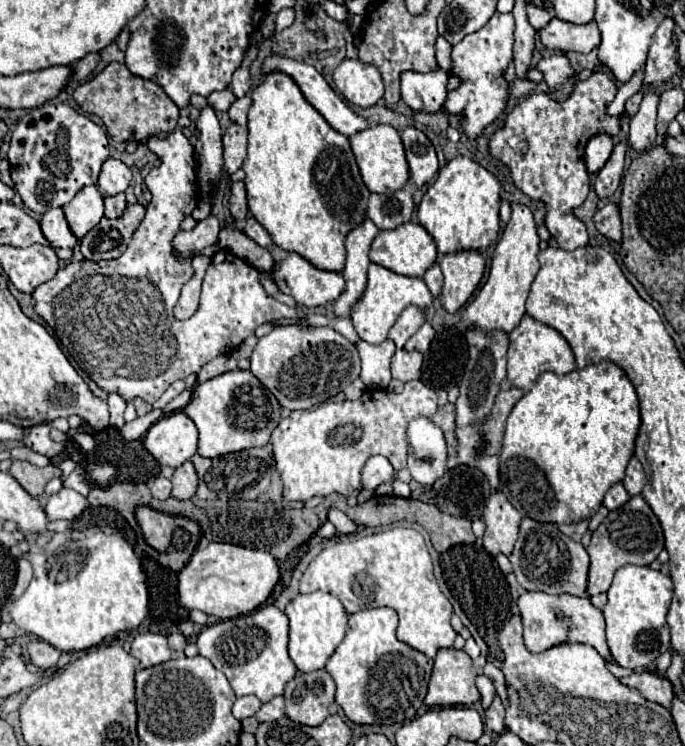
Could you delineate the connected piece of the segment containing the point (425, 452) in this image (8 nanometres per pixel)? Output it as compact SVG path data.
M418 417L406 427L408 435L408 469L420 485L432 485L446 473L448 447L444 431L432 419Z

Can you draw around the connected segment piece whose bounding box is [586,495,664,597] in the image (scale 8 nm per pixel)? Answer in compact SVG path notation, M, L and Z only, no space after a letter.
M642 495L630 497L628 503L610 511L608 517L592 533L592 541L588 547L588 555L590 555L590 571L588 571L588 587L586 587L588 597L608 591L616 569L630 563L650 565L652 561L656 561L662 549L664 549L664 533L660 521L652 513L650 505L642 499Z

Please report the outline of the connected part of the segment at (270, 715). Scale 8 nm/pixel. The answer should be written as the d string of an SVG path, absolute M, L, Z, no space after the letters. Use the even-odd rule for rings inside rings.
M274 697L272 701L264 703L260 707L260 711L256 713L258 723L274 723L280 717L284 717L284 699L282 697Z

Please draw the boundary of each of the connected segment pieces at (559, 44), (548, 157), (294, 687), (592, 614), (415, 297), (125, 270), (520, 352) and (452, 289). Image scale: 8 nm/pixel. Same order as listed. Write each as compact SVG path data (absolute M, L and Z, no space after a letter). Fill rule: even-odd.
M552 19L546 27L538 31L538 35L546 49L556 51L590 53L600 45L600 29L596 21L590 21L586 25L574 25L562 19Z
M592 73L586 81L578 79L566 101L556 101L550 91L532 93L506 115L502 129L488 139L490 155L510 169L514 185L530 199L544 203L544 225L558 247L566 251L588 243L586 225L572 211L584 203L590 191L584 165L586 143L600 133L610 137L620 133L622 115L606 113L616 93L618 85L608 73Z
M324 669L314 671L314 673L298 673L286 685L284 699L286 699L286 717L288 719L302 723L302 725L316 727L330 715L330 705L334 703L334 681Z
M528 591L520 595L518 607L524 625L524 645L530 653L542 653L562 643L584 643L594 647L604 661L614 663L604 637L604 615L590 603L588 597L576 597L570 593L550 595L542 591Z
M372 263L368 267L368 285L366 291L360 299L360 303L356 303L354 311L352 311L352 323L356 333L360 335L362 341L370 343L370 345L380 345L382 341L386 341L390 327L394 325L394 321L398 319L398 315L408 307L408 305L418 305L418 307L430 307L432 303L432 293L426 287L424 279L420 277L406 277L406 275L398 275L382 265Z
M176 129L166 139L156 139L150 149L158 155L160 165L154 167L144 179L148 191L152 193L152 201L146 207L146 215L134 231L128 249L114 261L66 263L50 281L36 287L36 291L32 293L32 305L34 311L54 329L56 337L68 349L72 359L82 367L82 371L104 391L118 393L126 401L142 397L144 401L154 403L174 381L186 379L190 373L198 373L202 365L218 355L236 351L238 345L246 337L250 337L258 325L282 317L296 319L298 313L294 307L276 301L264 291L264 287L260 285L260 271L256 271L252 265L244 263L230 251L218 251L204 275L198 311L186 321L178 321L174 317L172 311L178 303L180 291L194 275L192 265L180 263L180 259L174 257L170 245L172 235L176 235L176 231L180 229L180 221L198 203L194 147L184 137L184 133Z
M524 315L520 325L508 335L508 379L512 387L518 387L522 391L530 391L532 385L536 383L536 377L544 371L552 373L570 373L576 369L574 363L574 353L568 345L568 341L554 331L552 327L546 327L538 321L534 321L530 315Z
M460 251L456 255L442 255L440 267L444 273L442 305L448 313L456 313L476 291L484 275L484 257L480 251Z

